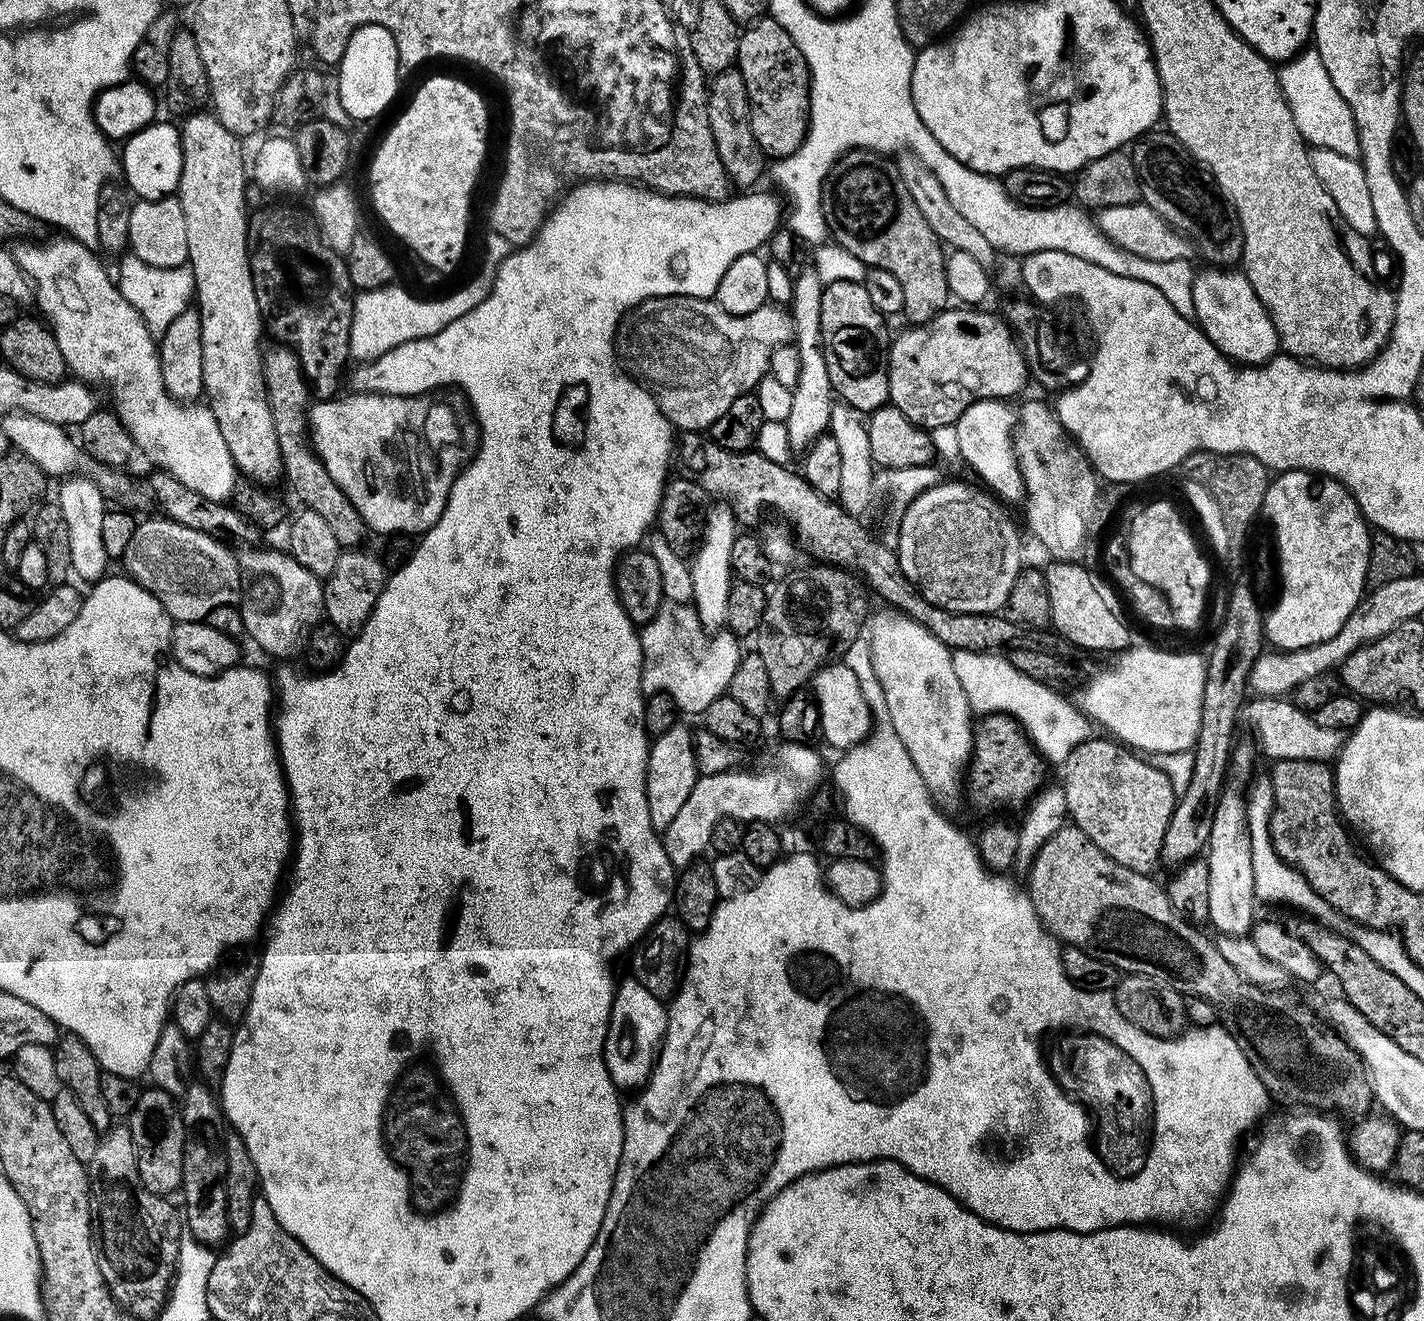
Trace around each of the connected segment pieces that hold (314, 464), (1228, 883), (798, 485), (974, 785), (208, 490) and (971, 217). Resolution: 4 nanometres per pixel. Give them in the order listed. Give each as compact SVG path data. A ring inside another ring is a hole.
M273 343L273 348L265 347L262 352L264 362L264 385L268 391L268 401L274 414L274 432L278 434L278 446L284 463L283 479L288 479L292 492L301 500L309 512L318 514L330 525L334 538L338 538L341 549L347 550L363 545L364 535L369 535L368 523L354 510L354 502L346 498L346 492L326 470L310 443L308 413L310 411L310 384L304 375L300 359L287 344Z
M1231 790L1225 791L1221 795L1214 814L1214 826L1210 830L1206 859L1210 870L1210 914L1208 918L1211 927L1216 927L1216 932L1225 936L1247 937L1252 931L1254 925L1252 915L1255 914L1258 904L1254 890L1254 866L1252 865L1252 839L1248 829L1248 805L1243 795L1235 796Z
M684 432L681 437L681 440L680 437L678 440L678 460L681 460L692 471L689 472L691 479L698 481L707 490L709 497L727 498L730 501L730 507L735 512L736 519L741 525L758 523L760 515L767 508L773 508L774 511L781 512L800 531L801 538L818 555L826 559L823 561L831 562L836 566L843 566L848 570L854 570L857 567L864 574L865 581L863 580L863 583L865 585L868 583L888 603L888 606L903 615L909 616L914 622L926 626L926 630L930 630L930 634L934 634L934 638L938 638L938 642L945 644L952 652L966 650L967 652L995 653L997 650L1004 650L1015 645L1019 641L1016 639L1022 636L1021 629L1017 628L1014 622L1010 622L1002 614L994 612L951 612L926 602L926 598L922 598L922 594L912 585L910 578L906 578L906 574L902 574L900 557L897 556L895 547L888 547L881 543L875 535L872 537L864 529L863 523L865 521L863 519L851 516L835 499L823 496L814 485L807 484L804 481L804 477L799 471L791 472L791 467L766 458L758 450L747 452L726 450L700 432Z
M988 714L975 725L972 759L966 772L966 792L980 808L1020 808L1045 787L1046 761L1028 738L1027 732L1003 714Z
M48 240L45 244L28 243L32 242L17 243L20 245L16 249L13 247L10 253L18 267L28 277L31 287L34 289L34 304L37 304L45 312L43 315L46 317L54 338L58 342L58 350L62 350L62 358L66 362L68 372L73 377L85 382L101 380L102 383L116 388L116 405L114 405L116 415L119 416L120 420L126 426L126 430L132 435L132 440L136 444L137 449L141 453L145 452L156 463L155 467L157 469L169 472L171 476L178 478L178 482L182 482L182 486L190 486L190 490L202 494L202 498L210 498L211 500L219 500L221 502L231 501L238 483L236 463L230 454L230 446L226 446L226 438L222 438L222 430L218 430L218 422L214 418L211 408L204 402L177 402L173 397L168 395L168 391L164 388L164 378L160 369L160 354L157 341L154 339L151 330L146 326L146 322L138 314L138 310L134 310L134 306L130 306L130 302L126 302L126 298L122 298L119 287L114 283L113 277L112 280L108 277L108 272L100 265L99 258L86 245L79 244L76 240Z
M959 162L951 166L952 172L940 170L936 172L936 177L952 207L1001 253L1013 252L1017 258L1042 250L1074 254L1074 258L1082 258L1094 266L1102 266L1102 270L1110 270L1110 274L1122 274L1122 278L1138 278L1138 282L1150 282L1150 286L1156 287L1166 298L1166 302L1170 302L1170 306L1178 310L1178 314L1195 317L1192 289L1194 268L1191 268L1188 260L1154 262L1150 258L1138 258L1138 254L1130 254L1107 240L1094 223L1093 217L1091 220L1088 217L1091 215L1083 207L1071 208L1071 203L1068 202L1055 206L1017 204L1008 197L1008 192L997 177L974 172Z

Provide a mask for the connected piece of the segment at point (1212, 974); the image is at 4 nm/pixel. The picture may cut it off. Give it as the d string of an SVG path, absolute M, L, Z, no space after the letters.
M1065 826L1038 850L1026 875L1026 891L1045 928L1067 947L1086 950L1086 954L1102 958L1102 962L1110 962L1110 966L1124 974L1150 974L1150 978L1162 978L1162 982L1170 982L1170 986L1184 993L1185 997L1206 998L1206 1002L1215 1006L1224 1031L1238 1042L1242 1054L1246 1054L1250 1066L1254 1066L1269 1097L1293 1100L1296 1103L1293 1105L1323 1110L1328 1114L1367 1113L1371 1109L1368 1107L1374 1104L1372 1088L1360 1057L1349 1048L1347 1041L1335 1031L1324 1032L1323 1026L1312 1017L1311 1010L1299 1004L1287 990L1260 988L1247 981L1222 958L1212 936L1203 936L1197 925L1189 924L1172 909L1165 885L1152 879L1156 878L1118 866L1118 862L1094 846L1082 830Z

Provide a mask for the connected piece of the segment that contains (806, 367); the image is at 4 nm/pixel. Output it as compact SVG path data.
M815 270L801 271L794 280L794 294L790 311L794 323L794 343L800 359L800 374L796 377L792 388L792 405L790 418L786 421L788 437L793 453L804 454L819 436L829 431L832 422L832 405L834 393L830 374L826 370L824 345L820 339L820 323L822 322L822 294L825 283L820 280Z

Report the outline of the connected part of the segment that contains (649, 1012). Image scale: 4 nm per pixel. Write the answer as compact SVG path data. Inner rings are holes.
M634 978L627 979L616 984L608 1033L604 1039L604 1061L617 1089L639 1090L647 1084L652 1074L654 1061L668 1025L668 1009L665 1001L654 998L654 994L650 994L650 990L642 986L642 982Z

